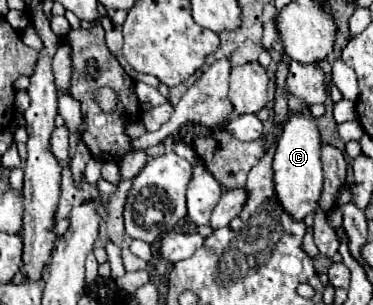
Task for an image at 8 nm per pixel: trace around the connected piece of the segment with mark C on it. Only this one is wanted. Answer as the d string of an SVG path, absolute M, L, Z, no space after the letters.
M292 95L288 99L288 107L292 111L290 119L284 125L282 137L276 143L276 155L272 163L274 171L274 189L282 209L296 221L304 221L306 215L316 211L320 193L322 193L322 163L320 163L320 133L316 129L314 119L306 105L302 105Z

